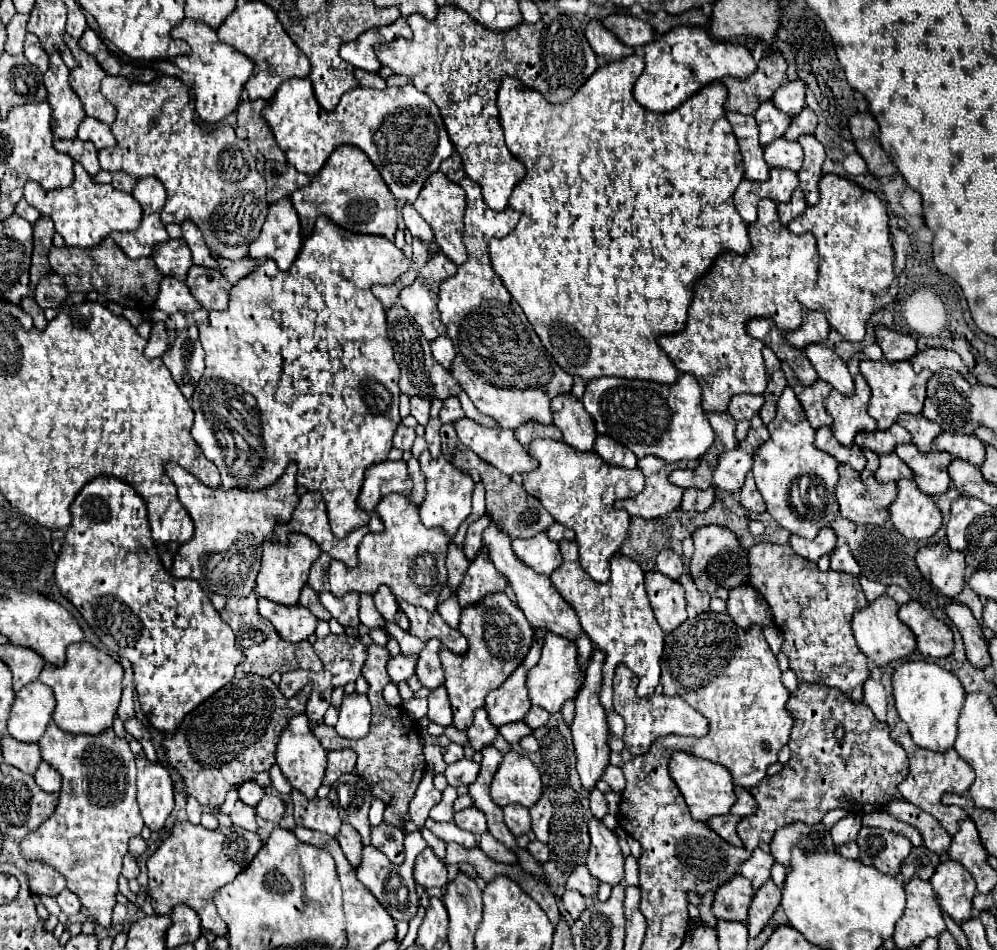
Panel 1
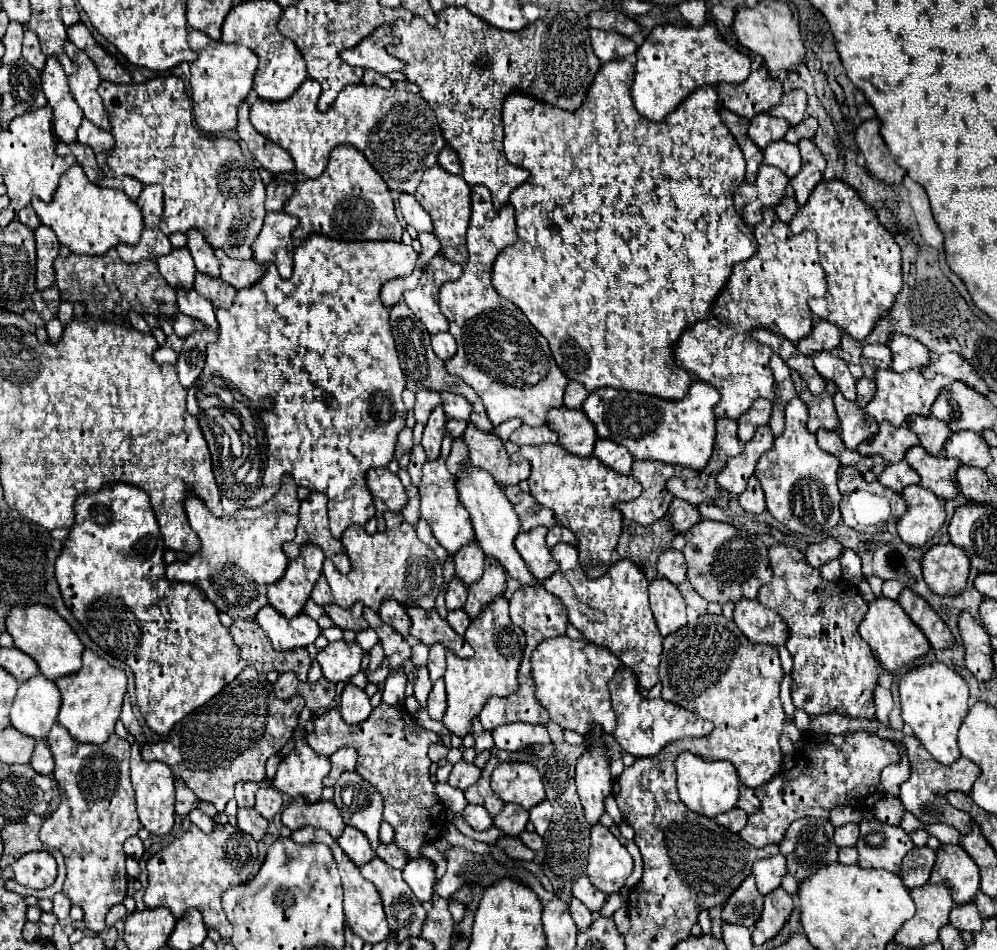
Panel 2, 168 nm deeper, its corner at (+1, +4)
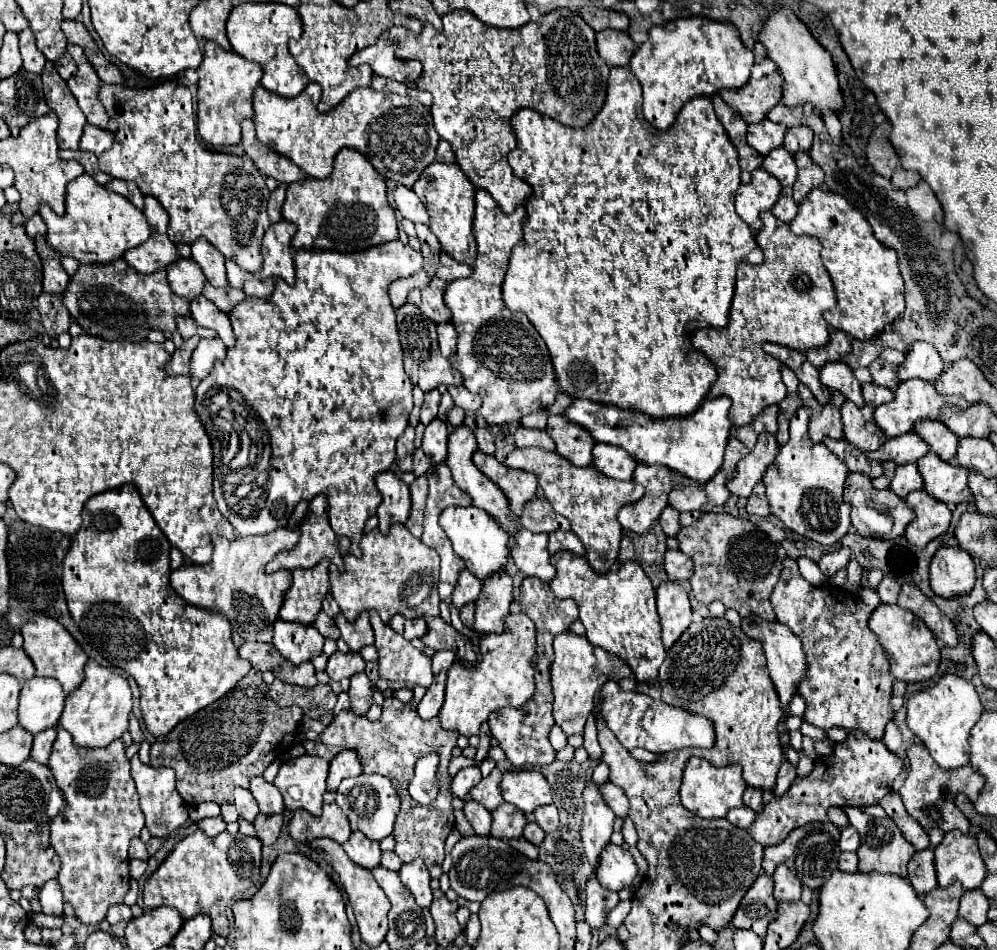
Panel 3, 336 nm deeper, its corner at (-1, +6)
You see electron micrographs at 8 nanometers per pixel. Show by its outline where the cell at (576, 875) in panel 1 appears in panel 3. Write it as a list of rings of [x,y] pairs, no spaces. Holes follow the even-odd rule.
[[[594,876],[586,882],[586,922],[596,930],[604,926],[606,914],[620,902],[618,894],[602,888]]]

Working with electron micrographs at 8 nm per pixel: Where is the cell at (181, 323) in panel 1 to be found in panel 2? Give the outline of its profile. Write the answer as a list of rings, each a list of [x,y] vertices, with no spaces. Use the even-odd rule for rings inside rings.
[[[174,314],[172,316],[172,326],[174,326],[174,332],[180,336],[180,338],[186,338],[190,336],[190,332],[194,332],[194,320],[186,314]]]

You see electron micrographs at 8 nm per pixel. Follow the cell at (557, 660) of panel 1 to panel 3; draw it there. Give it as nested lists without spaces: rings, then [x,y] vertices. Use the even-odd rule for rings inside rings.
[[[564,632],[554,638],[554,660],[550,666],[552,692],[554,692],[554,720],[566,734],[582,734],[588,716],[596,708],[598,692],[608,680],[616,680],[622,690],[636,690],[636,678],[626,662],[616,654],[596,648],[586,636]]]

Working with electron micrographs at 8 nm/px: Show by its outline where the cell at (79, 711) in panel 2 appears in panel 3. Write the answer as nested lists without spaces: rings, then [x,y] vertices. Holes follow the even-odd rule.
[[[94,660],[86,662],[84,682],[66,696],[66,708],[60,716],[60,726],[68,730],[76,746],[104,748],[128,730],[128,716],[132,712],[132,692],[128,680]]]

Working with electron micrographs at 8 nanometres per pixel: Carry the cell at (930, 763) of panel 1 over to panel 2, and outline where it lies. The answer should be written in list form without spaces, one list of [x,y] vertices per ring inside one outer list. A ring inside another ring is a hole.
[[[896,732],[896,736],[902,738],[902,742],[906,746],[906,752],[908,752],[910,766],[912,766],[910,778],[900,786],[900,802],[902,802],[902,806],[908,812],[912,812],[924,824],[936,824],[936,822],[948,824],[948,826],[954,826],[962,836],[968,834],[968,832],[972,832],[972,820],[970,820],[970,816],[966,812],[956,810],[954,806],[950,806],[946,802],[946,794],[950,790],[960,790],[964,794],[970,794],[976,778],[980,776],[980,768],[976,764],[972,764],[968,758],[960,758],[954,764],[950,764],[950,766],[938,764],[926,752],[926,748],[922,748],[922,744],[914,736],[906,736],[902,732]]]

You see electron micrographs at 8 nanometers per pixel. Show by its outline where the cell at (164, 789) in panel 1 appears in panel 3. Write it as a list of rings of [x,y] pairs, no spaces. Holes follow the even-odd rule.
[[[134,756],[130,760],[132,766],[132,778],[136,782],[136,790],[140,796],[140,806],[142,812],[146,816],[146,828],[152,836],[162,838],[166,834],[170,834],[172,830],[176,830],[178,826],[182,826],[188,818],[188,804],[180,798],[180,794],[176,792],[174,786],[174,770],[168,768],[154,768],[148,764],[142,764],[138,756]]]

